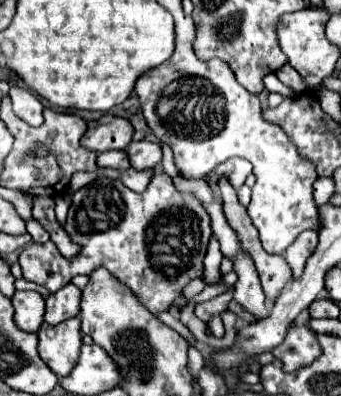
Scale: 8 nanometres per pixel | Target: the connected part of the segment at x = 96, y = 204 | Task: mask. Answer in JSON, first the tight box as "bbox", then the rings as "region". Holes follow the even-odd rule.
{"bbox":[19,171,211,313],"region":[[[153,171],[151,183],[147,185],[147,191],[143,191],[143,193],[133,193],[121,181],[111,181],[111,179],[97,179],[95,183],[81,187],[73,195],[73,205],[67,215],[65,231],[71,235],[73,241],[77,241],[83,247],[81,253],[77,255],[77,261],[69,261],[63,257],[52,241],[44,244],[32,242],[19,255],[19,265],[21,265],[23,277],[27,281],[39,283],[39,285],[47,287],[51,293],[55,293],[61,287],[65,287],[71,281],[71,277],[89,275],[95,267],[105,267],[121,283],[131,287],[131,291],[139,299],[139,303],[143,303],[143,307],[147,307],[151,313],[167,311],[171,307],[173,299],[181,295],[181,289],[191,279],[203,275],[203,257],[205,257],[207,243],[211,237],[209,215],[207,215],[207,211],[203,211],[203,205],[199,203],[199,199],[195,199],[195,195],[191,195],[191,193],[177,191],[175,185],[171,183],[171,177],[165,171]],[[153,239],[161,241],[161,249],[159,249],[161,259],[157,259],[157,261],[153,259],[157,249],[151,249],[151,245],[149,245]]]}

